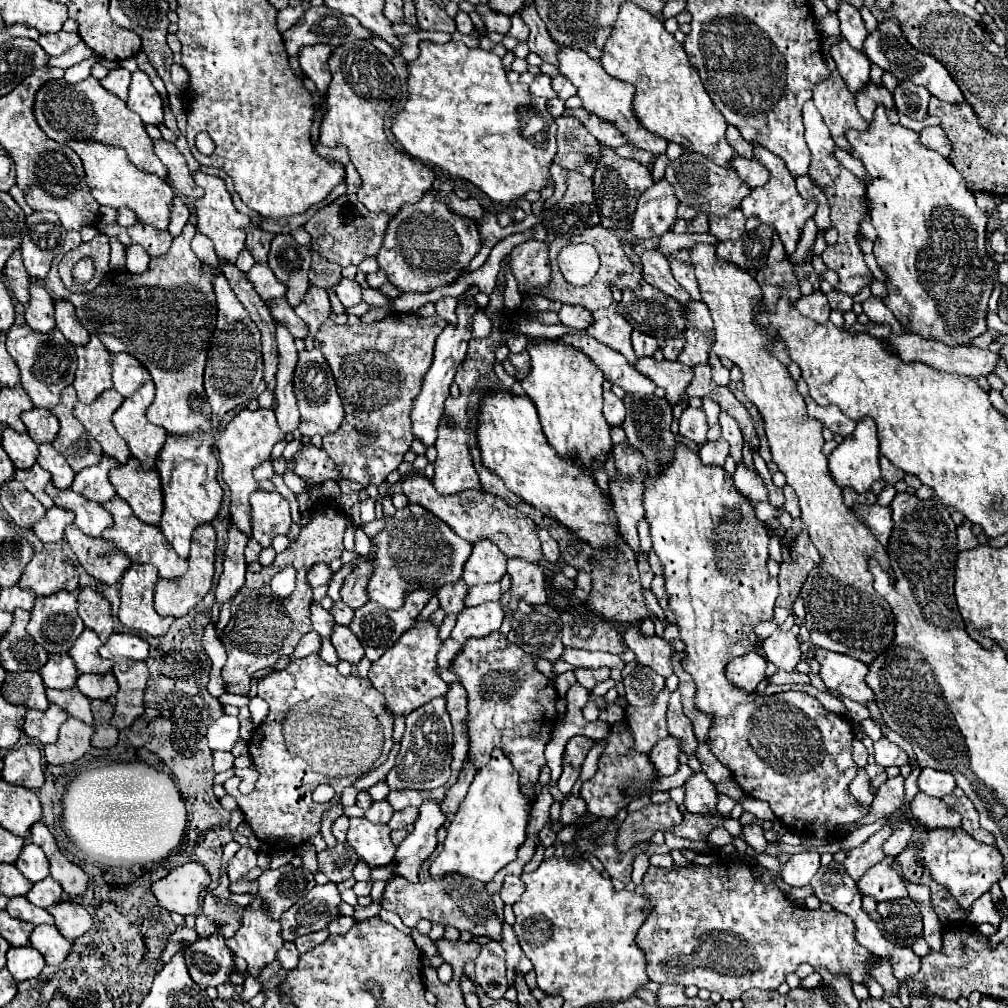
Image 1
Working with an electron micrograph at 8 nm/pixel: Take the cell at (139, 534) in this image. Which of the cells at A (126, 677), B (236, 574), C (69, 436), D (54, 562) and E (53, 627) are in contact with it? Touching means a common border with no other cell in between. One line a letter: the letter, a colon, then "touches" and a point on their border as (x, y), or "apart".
A: apart
B: apart
C: apart
D: apart
E: apart

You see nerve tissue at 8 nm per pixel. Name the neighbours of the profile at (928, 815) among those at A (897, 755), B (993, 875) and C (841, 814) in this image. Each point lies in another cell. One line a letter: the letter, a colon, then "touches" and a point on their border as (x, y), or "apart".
A: apart
B: touches (941, 827)
C: apart

